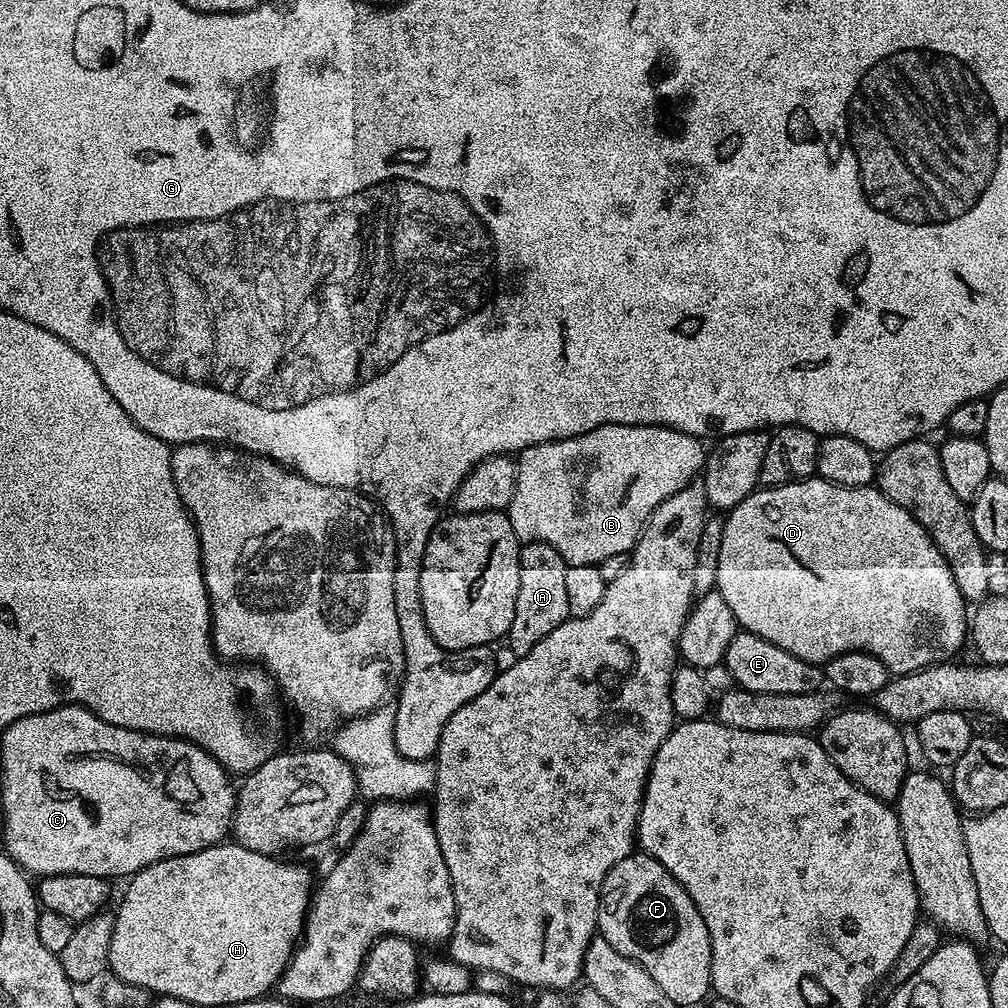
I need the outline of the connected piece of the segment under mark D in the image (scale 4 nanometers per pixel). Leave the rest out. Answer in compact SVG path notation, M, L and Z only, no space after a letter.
M809 478L793 480L790 484L764 486L751 492L727 513L724 521L722 551L718 554L716 591L722 594L722 598L726 598L730 614L734 614L737 625L743 631L758 638L766 638L766 642L774 642L774 646L782 646L782 650L794 654L794 658L802 658L806 662L821 666L847 652L865 652L878 658L878 662L882 662L882 666L886 666L889 673L905 676L929 668L931 664L951 661L955 657L952 655L966 644L970 636L970 612L969 609L964 609L966 601L958 590L958 582L954 582L954 574L950 574L946 558L942 558L938 546L934 546L926 529L905 508L894 503L876 486L851 488L838 486L829 480Z

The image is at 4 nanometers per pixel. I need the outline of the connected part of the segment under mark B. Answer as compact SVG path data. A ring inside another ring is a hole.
M607 424L606 426L598 426L586 434L578 434L574 438L555 440L554 442L524 448L515 457L516 481L514 482L514 494L510 498L506 509L506 515L510 518L510 526L514 526L514 534L519 536L521 541L537 540L538 542L546 542L558 554L562 554L565 562L574 566L598 565L604 559L613 557L614 554L631 553L632 547L638 542L644 524L650 518L650 514L654 514L654 510L658 506L662 506L662 502L666 502L666 498L670 498L670 494L678 494L678 490L682 490L687 484L693 483L701 475L706 459L706 444L705 448L704 444L705 441L699 436L682 434L678 430L666 426Z

